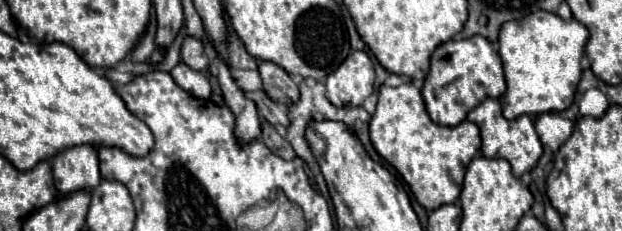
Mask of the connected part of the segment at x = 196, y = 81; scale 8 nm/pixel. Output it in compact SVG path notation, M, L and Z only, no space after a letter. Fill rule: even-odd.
M179 63L173 71L171 71L175 83L185 89L189 95L199 97L199 99L209 99L211 97L211 85L207 81L207 77L199 71L193 71L189 67L185 67L185 63Z

